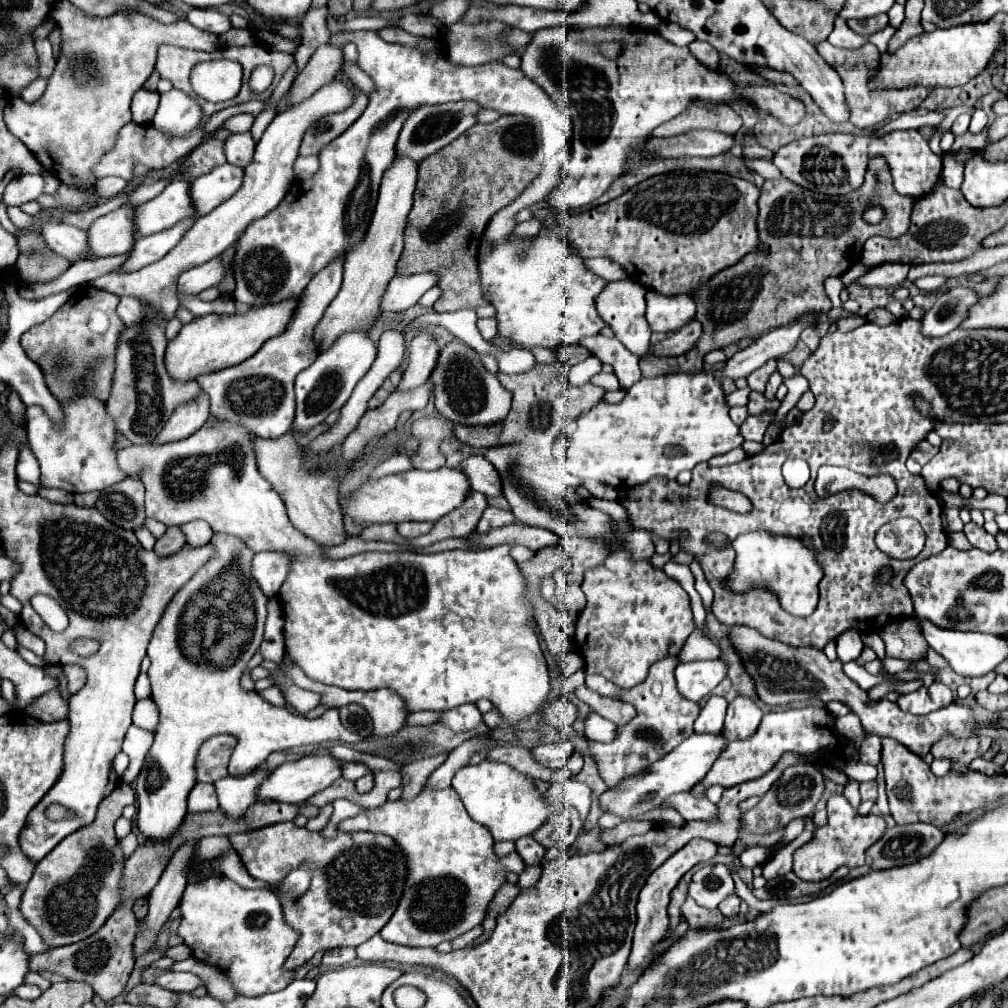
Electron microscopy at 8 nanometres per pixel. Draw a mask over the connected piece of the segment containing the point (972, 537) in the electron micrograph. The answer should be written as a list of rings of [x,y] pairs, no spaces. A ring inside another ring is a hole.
[[[970,522],[963,528],[963,532],[967,536],[970,543],[986,552],[994,552],[998,549],[995,537],[987,533],[984,528]]]

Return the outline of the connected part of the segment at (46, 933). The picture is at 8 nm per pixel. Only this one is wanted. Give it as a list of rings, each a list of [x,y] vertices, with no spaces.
[[[121,783],[119,789],[99,805],[97,817],[87,829],[79,829],[79,833],[67,837],[63,845],[57,845],[37,863],[21,897],[21,913],[39,931],[47,945],[63,947],[95,935],[121,905],[119,881],[125,857],[113,825],[121,817],[123,807],[131,803],[135,803],[135,791],[131,785]]]

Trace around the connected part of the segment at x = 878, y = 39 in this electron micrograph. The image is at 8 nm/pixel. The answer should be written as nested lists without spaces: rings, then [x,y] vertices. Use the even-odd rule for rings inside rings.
[[[887,25],[885,29],[873,33],[873,35],[869,37],[869,43],[873,43],[881,53],[885,53],[885,51],[887,51],[887,49],[885,49],[885,47],[887,47],[887,41],[889,41],[889,37],[891,37],[895,31],[897,31],[897,29],[893,29],[891,25]]]

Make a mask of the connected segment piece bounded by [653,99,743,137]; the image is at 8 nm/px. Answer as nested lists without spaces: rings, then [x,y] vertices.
[[[691,101],[691,105],[685,109],[685,113],[669,119],[667,123],[661,123],[653,135],[657,137],[671,137],[683,131],[691,129],[717,129],[727,131],[735,135],[739,127],[743,125],[741,117],[729,107],[729,105],[703,105],[701,101]]]

